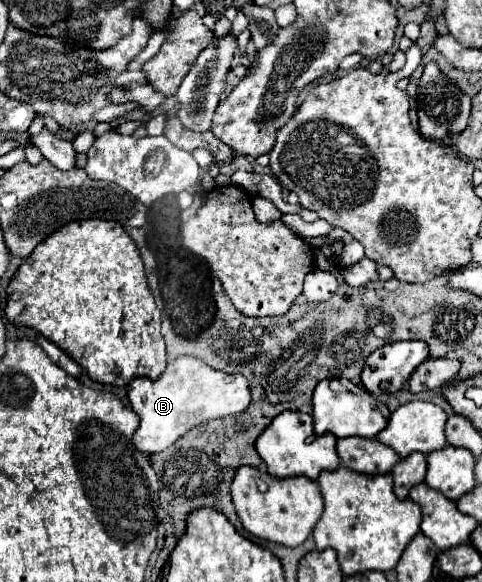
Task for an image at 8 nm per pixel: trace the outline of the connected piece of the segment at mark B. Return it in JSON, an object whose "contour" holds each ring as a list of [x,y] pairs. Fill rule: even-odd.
{"contour":[[[193,356],[171,360],[157,382],[149,378],[135,378],[129,384],[127,396],[133,412],[139,414],[141,420],[133,434],[133,444],[147,458],[173,446],[191,428],[221,416],[235,416],[243,412],[251,402],[245,376],[213,370]]]}

